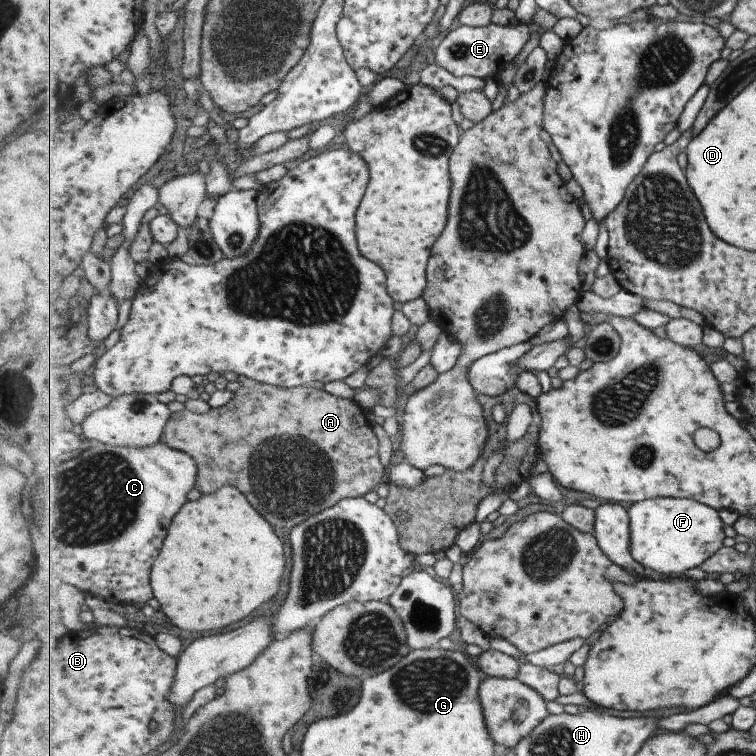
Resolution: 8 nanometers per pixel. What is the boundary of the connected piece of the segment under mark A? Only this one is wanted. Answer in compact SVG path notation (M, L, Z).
M259 383L254 386L240 386L235 392L234 397L229 400L226 405L218 408L212 408L207 414L197 414L191 410L184 409L180 412L173 413L171 420L167 424L165 434L161 439L163 444L169 444L171 448L177 448L187 452L198 462L199 474L197 477L196 488L203 494L213 494L220 488L226 486L237 487L251 501L251 504L275 528L295 528L299 522L305 522L311 516L315 516L331 506L335 506L339 501L349 497L363 497L371 491L375 491L379 484L388 479L387 469L389 466L381 464L381 456L379 456L379 440L373 432L372 423L367 417L367 411L363 409L353 400L347 398L337 398L330 392L320 388L309 386L283 388L281 386L273 386L273 384Z

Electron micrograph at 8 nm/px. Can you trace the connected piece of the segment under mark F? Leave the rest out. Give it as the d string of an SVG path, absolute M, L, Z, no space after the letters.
M661 497L630 506L631 552L635 560L660 573L683 574L707 562L725 545L726 526L718 509L698 500Z

